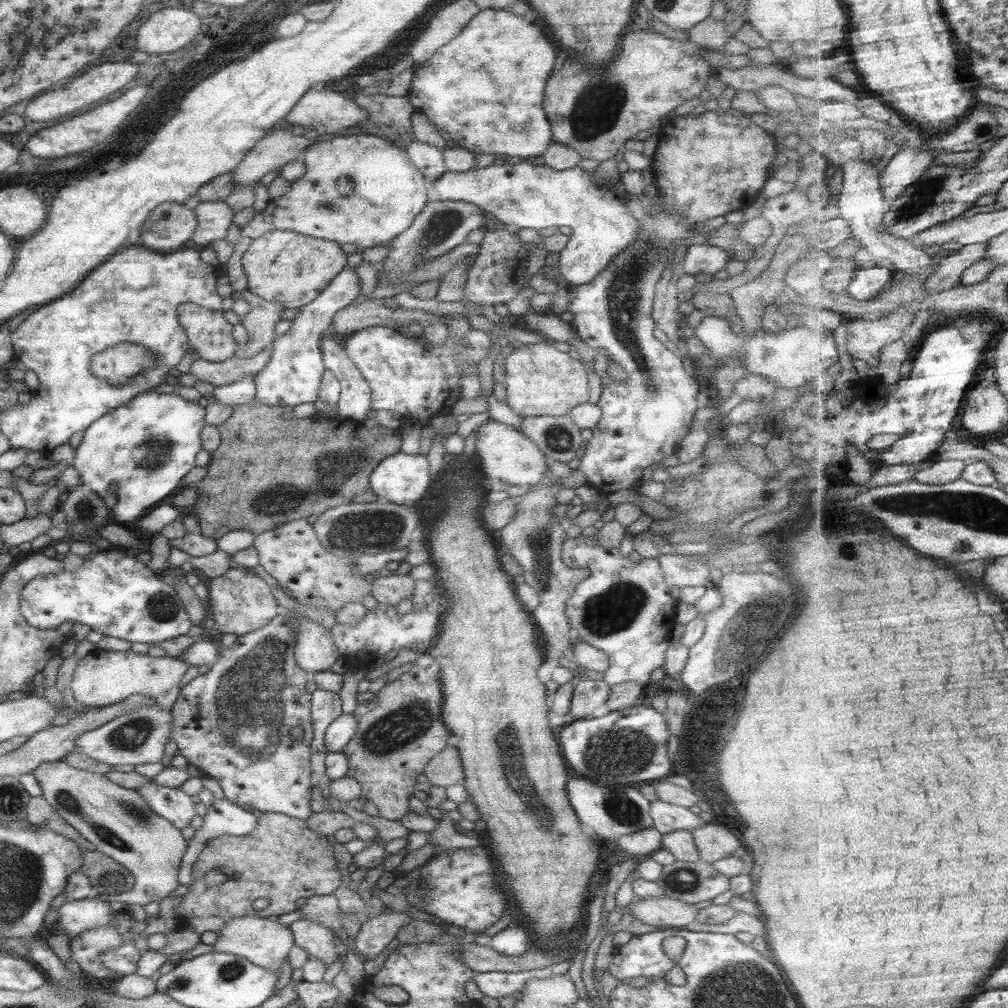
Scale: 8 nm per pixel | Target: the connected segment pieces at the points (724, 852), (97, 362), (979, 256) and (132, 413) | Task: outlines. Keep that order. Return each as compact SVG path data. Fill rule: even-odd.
M707 822L690 831L697 851L698 860L712 864L728 857L735 848L743 845L727 828L715 822Z
M119 343L94 354L90 358L88 369L95 378L100 378L111 386L120 386L127 384L142 370L154 366L154 356L141 345Z
M989 242L965 246L951 253L939 263L938 269L925 280L924 288L930 292L943 292L960 285L960 277L969 268L985 258Z
M143 391L142 393L137 393L135 396L131 397L126 403L121 406L116 406L111 409L106 414L103 414L100 418L97 418L91 425L83 431L83 437L79 442L79 445L74 449L74 457L72 463L70 464L79 472L79 478L81 480L81 485L87 487L93 494L97 495L101 499L105 506L110 510L110 516L113 521L119 524L129 532L135 532L135 536L141 539L145 539L147 536L136 528L136 521L139 520L143 515L147 514L151 510L152 506L155 506L159 500L163 500L173 488L180 483L180 480L194 467L193 460L195 454L199 452L202 448L200 447L200 430L205 425L204 422L204 408L197 404L197 402L191 402L189 400L182 399L178 394L165 394L165 393L154 393L152 391ZM107 486L115 486L113 492L109 493L107 491Z

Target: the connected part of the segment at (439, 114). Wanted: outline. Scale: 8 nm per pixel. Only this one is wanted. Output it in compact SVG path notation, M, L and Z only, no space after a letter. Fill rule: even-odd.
M485 8L480 10L467 21L467 24L459 31L459 34L456 34L447 44L434 50L433 54L425 62L421 62L412 68L412 79L406 97L414 112L424 115L437 129L447 132L449 140L457 142L460 147L471 152L473 155L502 154L505 155L505 158L519 157L531 161L532 158L543 154L543 150L552 143L550 123L547 121L541 104L544 86L551 73L553 62L555 62L555 45L553 45L549 35L545 32L545 28L541 28L538 22L537 24L529 24L523 18L525 16L517 18L517 15L513 15L509 8Z

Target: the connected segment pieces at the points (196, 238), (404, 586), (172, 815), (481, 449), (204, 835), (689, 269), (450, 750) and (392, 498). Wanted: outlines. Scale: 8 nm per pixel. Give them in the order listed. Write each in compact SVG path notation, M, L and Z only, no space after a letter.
M222 201L200 202L192 212L197 224L190 239L197 246L208 246L210 242L223 239L234 215Z
M393 572L373 574L370 580L369 593L379 604L397 604L413 594L413 579L409 575L398 575Z
M151 780L136 788L136 791L155 814L168 820L176 829L181 830L187 826L191 817L196 815L193 800L179 787L159 786Z
M497 421L480 422L475 431L474 452L485 478L497 478L513 486L535 486L547 470L543 453L518 429Z
M224 797L213 799L206 806L206 814L202 817L202 824L186 842L186 849L182 854L177 874L177 884L188 887L191 884L192 864L203 845L213 838L223 835L243 836L249 834L256 825L257 817L245 811L243 807L229 802Z
M707 243L689 245L683 256L683 272L689 276L710 274L724 269L729 260L728 254L721 248Z
M447 745L434 754L423 767L422 773L426 782L440 789L455 783L461 785L464 782L461 761L456 748L452 745Z
M400 450L387 455L371 471L368 485L378 500L410 506L429 486L428 460Z

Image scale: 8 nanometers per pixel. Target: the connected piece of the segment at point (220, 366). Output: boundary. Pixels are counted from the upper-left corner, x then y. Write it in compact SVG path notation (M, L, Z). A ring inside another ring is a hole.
M270 347L247 358L231 357L223 362L207 362L194 358L190 364L189 374L197 381L215 386L223 386L235 382L243 376L255 376L270 357Z

